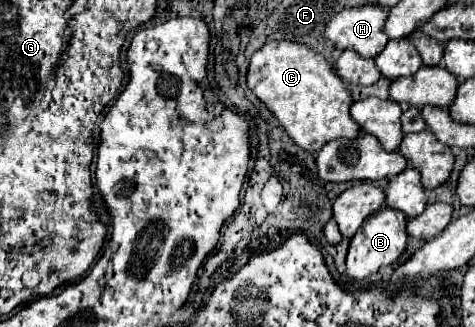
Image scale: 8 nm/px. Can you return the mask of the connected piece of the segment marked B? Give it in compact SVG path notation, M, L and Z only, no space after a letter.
M383 206L379 208L367 222L361 226L361 230L351 238L349 252L347 252L347 274L363 280L371 274L375 274L381 266L393 264L407 246L407 216L395 208Z

